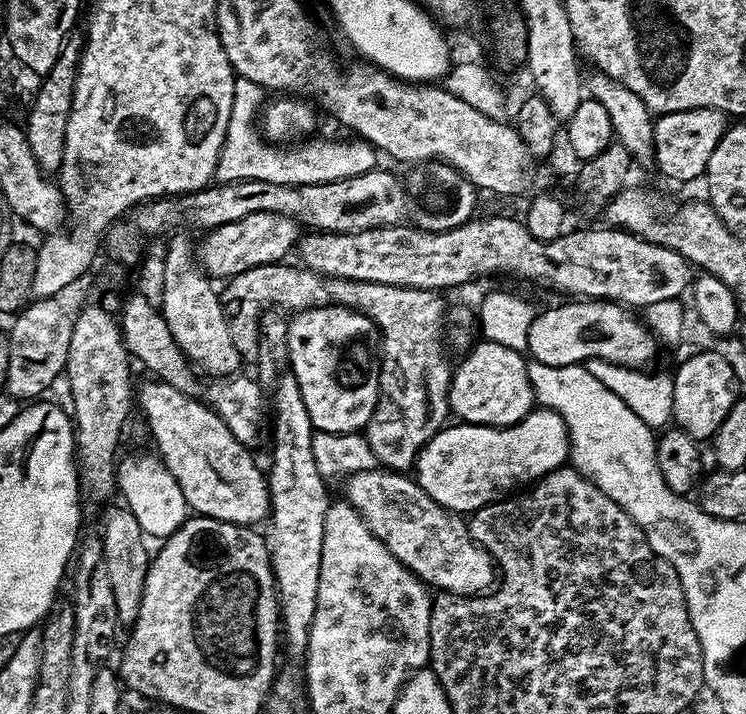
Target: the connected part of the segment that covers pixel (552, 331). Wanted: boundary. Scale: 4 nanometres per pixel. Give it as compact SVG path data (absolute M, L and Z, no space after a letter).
M582 298L579 300L567 301L554 308L543 310L534 318L530 326L530 334L527 335L527 351L537 363L550 366L564 366L582 364L591 358L602 358L615 364L627 366L642 366L654 354L657 341L647 325L642 321L638 322L633 311L625 305L616 301L593 300Z

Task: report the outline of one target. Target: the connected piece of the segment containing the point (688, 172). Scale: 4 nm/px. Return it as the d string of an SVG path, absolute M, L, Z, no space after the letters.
M695 108L681 112L665 112L653 123L655 167L660 167L664 176L672 180L696 180L705 175L710 162L710 154L714 154L714 146L730 127L730 120L717 108Z

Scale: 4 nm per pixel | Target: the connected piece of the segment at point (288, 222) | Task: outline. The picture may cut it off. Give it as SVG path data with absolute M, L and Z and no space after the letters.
M273 212L246 214L238 222L223 224L203 233L204 241L197 243L194 255L203 271L209 277L231 278L263 264L278 264L285 259L288 251L297 247L302 228L295 220Z

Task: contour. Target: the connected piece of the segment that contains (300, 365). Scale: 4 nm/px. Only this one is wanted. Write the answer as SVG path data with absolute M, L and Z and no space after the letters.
M340 302L322 304L319 306L308 306L303 310L297 311L293 320L287 321L288 325L288 364L290 365L291 375L296 377L298 386L302 390L302 402L306 402L306 414L310 414L310 422L315 431L326 432L360 432L367 429L370 418L374 414L374 406L378 398L380 389L380 354L378 351L378 329L372 317L363 311L357 310L352 306L345 306Z

